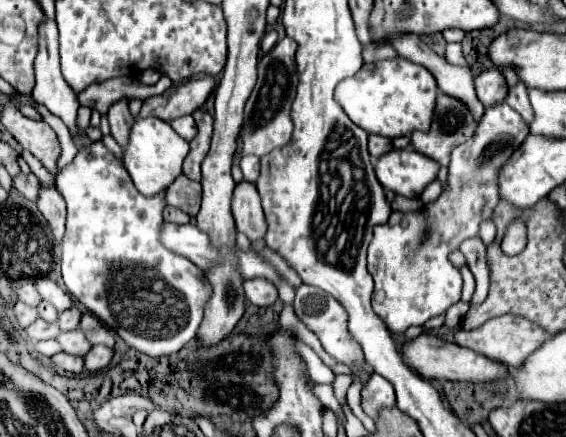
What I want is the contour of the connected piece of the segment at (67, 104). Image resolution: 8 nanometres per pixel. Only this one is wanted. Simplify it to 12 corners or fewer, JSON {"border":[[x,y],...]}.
{"border":[[56,23],[40,25],[34,101],[70,129],[78,149],[78,129],[76,93],[62,77]]}

